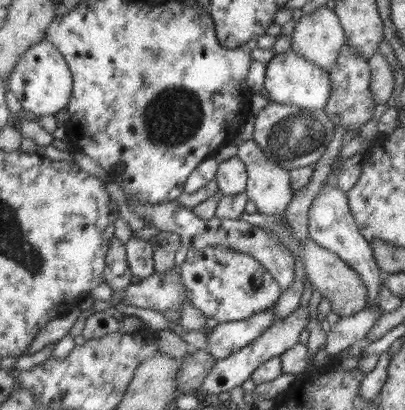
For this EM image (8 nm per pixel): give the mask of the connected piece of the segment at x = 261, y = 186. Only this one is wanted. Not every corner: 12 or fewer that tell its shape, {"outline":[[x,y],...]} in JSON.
{"outline":[[254,140],[237,157],[258,213],[284,216],[294,196],[289,171]]}

